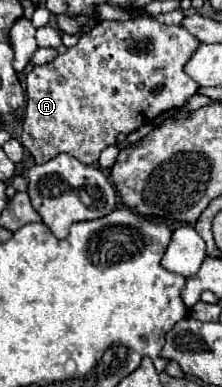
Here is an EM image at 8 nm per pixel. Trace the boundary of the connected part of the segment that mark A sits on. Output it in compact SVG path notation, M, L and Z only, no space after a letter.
M136 18L128 22L102 20L78 44L58 54L50 64L34 66L26 76L26 114L22 122L22 146L34 156L36 164L44 164L58 154L70 154L84 164L96 164L102 150L116 144L118 134L136 132L166 110L184 106L200 86L184 72L184 66L198 50L200 40L184 26L166 26L154 18Z

